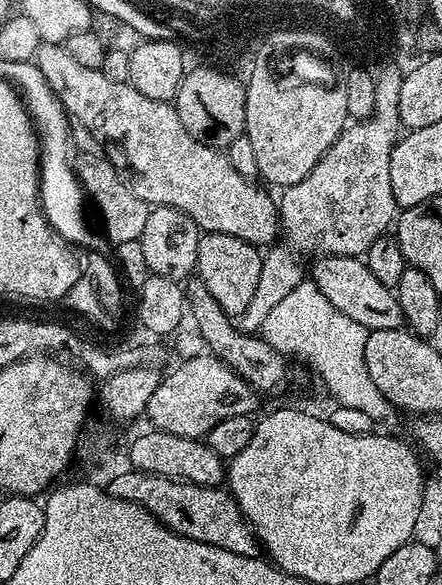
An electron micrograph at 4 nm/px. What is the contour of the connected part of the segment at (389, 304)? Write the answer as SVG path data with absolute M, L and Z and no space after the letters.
M318 256L313 259L314 267L309 267L309 277L324 292L324 297L344 316L356 320L367 332L372 330L396 330L403 325L400 304L391 287L380 284L376 276L367 268L361 257Z

